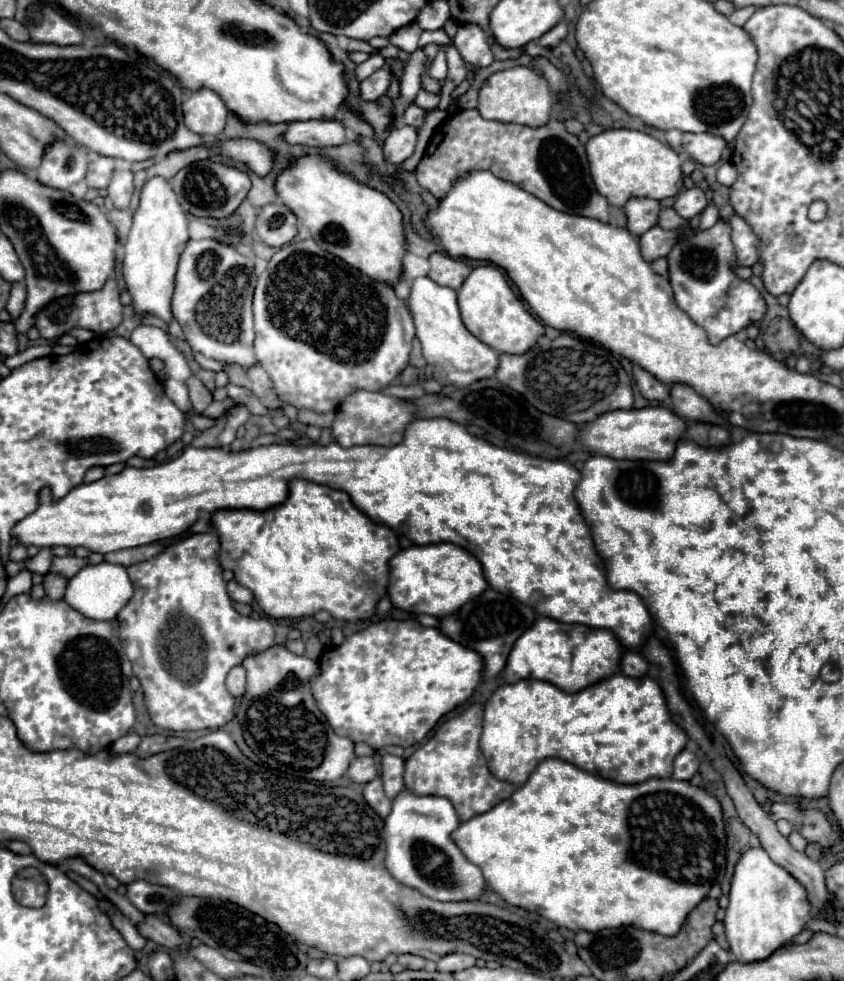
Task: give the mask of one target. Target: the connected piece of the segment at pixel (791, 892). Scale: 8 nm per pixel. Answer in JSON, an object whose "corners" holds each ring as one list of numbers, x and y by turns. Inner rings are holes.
{"corners":[[761,847,749,849,741,855,729,893,729,907,725,911,725,935,729,949,737,963,765,961,777,949,789,945,809,921,809,899,805,887,787,875,783,867,773,863]]}

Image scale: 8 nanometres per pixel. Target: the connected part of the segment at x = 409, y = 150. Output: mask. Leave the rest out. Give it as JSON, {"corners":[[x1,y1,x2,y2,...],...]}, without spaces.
{"corners":[[401,125,399,129,393,127,383,143,387,161,403,163,405,159,409,159,413,155,415,141,417,141,417,129,413,125]]}

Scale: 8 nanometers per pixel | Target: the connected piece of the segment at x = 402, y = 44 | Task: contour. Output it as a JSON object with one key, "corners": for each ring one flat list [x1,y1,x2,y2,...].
{"corners":[[411,23,411,25,401,27,399,31,395,31,395,35,391,35,389,41,391,41,391,45,397,45,399,49,403,49,407,53,413,53,419,47,417,45,419,35,421,35,421,27,417,23]]}

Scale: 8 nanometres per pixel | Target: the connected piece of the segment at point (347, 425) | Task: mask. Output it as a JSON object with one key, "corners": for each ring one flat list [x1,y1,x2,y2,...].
{"corners":[[355,391,347,395,339,403,339,425,333,425,333,437,343,445,385,445,391,447,401,441,403,429,409,421,413,421,411,405,403,399,395,399,389,395,373,393,373,391]]}

